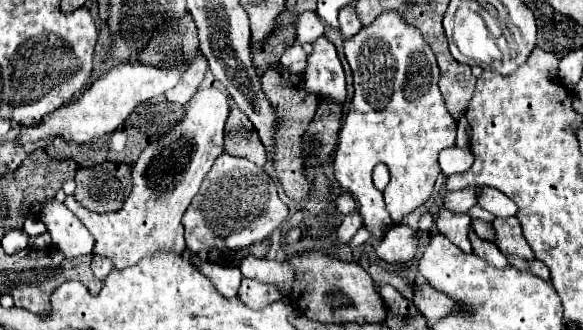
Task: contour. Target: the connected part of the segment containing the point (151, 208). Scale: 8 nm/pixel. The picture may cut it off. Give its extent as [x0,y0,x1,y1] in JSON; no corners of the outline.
[64,91,228,269]

